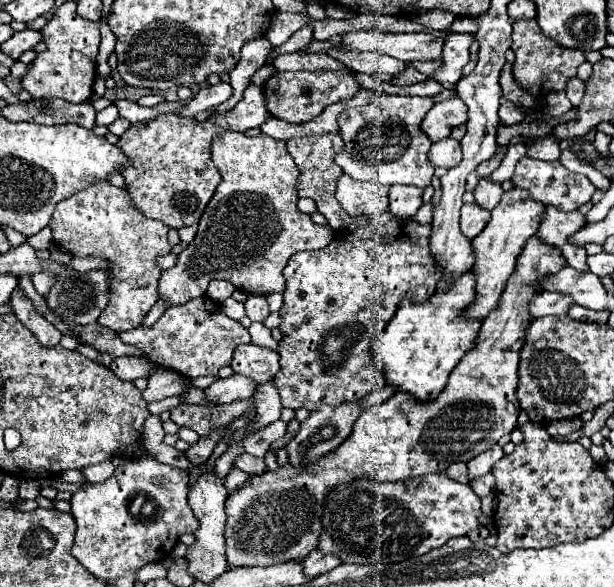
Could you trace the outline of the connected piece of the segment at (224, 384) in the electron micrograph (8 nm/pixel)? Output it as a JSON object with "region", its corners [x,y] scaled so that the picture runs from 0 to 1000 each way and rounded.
{"region":[[[378,639],[371,646],[355,646],[336,663],[336,676],[349,687],[378,687],[391,680],[407,680],[417,670],[417,652],[397,639]]]}

